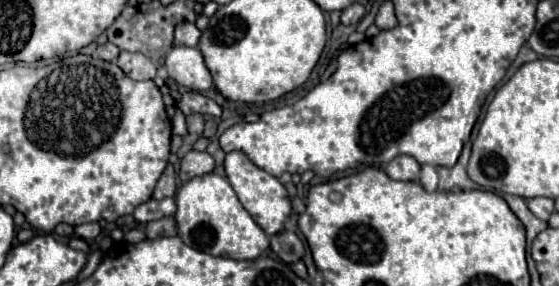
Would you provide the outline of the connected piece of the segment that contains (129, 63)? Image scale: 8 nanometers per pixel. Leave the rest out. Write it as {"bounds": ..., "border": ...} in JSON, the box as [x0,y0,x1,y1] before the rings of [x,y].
{"bounds":[117,52,155,80],"border":[[[121,52],[117,66],[133,80],[155,80],[155,64],[139,52]]]}

